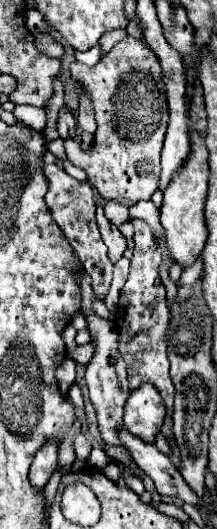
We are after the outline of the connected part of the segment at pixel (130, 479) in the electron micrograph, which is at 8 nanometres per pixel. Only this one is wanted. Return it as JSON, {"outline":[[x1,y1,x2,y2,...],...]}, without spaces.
{"outline":[[120,472,120,476,124,478,126,486,128,486,128,488,130,488,132,492,136,492,138,496,140,496,140,494,145,492,144,484,142,480,140,480,140,478,136,478,136,476,130,476,130,474,126,474,126,472]]}

